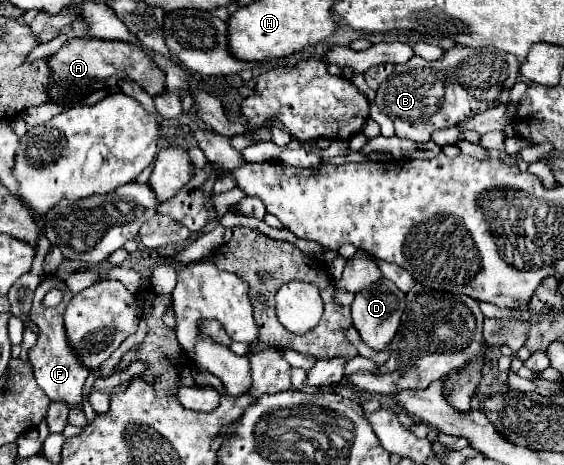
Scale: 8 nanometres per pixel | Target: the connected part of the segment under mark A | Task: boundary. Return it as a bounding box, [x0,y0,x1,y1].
[48,38,164,108]

